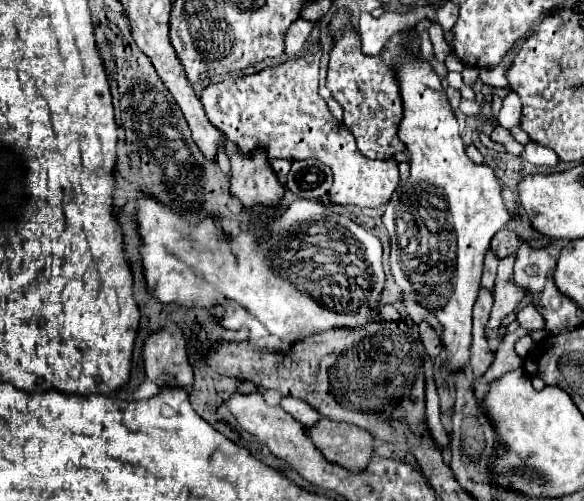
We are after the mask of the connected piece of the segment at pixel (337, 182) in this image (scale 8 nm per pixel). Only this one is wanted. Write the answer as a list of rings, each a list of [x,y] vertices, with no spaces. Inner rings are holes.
[[[310,45],[310,49],[300,57],[240,77],[230,87],[222,89],[220,83],[208,85],[200,93],[200,101],[210,123],[220,129],[244,157],[262,151],[270,161],[298,161],[306,157],[320,159],[332,169],[333,184],[328,197],[334,205],[352,205],[362,209],[380,207],[390,199],[400,181],[398,163],[394,159],[364,159],[356,149],[354,137],[330,115],[326,101],[318,95],[320,57],[320,45]]]

